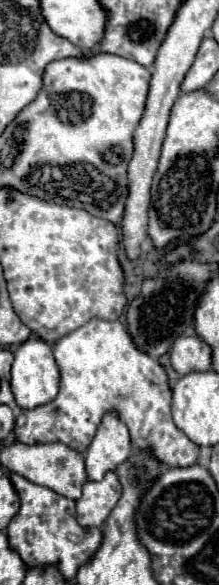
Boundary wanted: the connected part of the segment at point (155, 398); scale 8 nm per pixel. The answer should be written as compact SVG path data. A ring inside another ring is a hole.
M94 317L80 329L58 339L54 343L54 357L60 369L58 397L36 409L24 409L16 417L16 441L26 445L60 441L72 449L86 451L102 415L116 409L130 429L132 443L140 449L152 447L152 455L172 467L188 467L196 463L198 447L172 421L172 391L164 369L132 343L120 321Z

